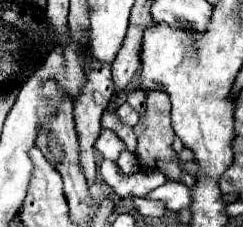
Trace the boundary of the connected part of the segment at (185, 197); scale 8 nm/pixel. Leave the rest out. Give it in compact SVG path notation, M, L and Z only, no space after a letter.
M169 182L169 184L163 184L155 190L151 190L147 196L147 200L163 200L167 204L169 210L183 210L183 208L189 208L193 198L191 198L191 190L185 186L185 184L179 184L179 182Z

